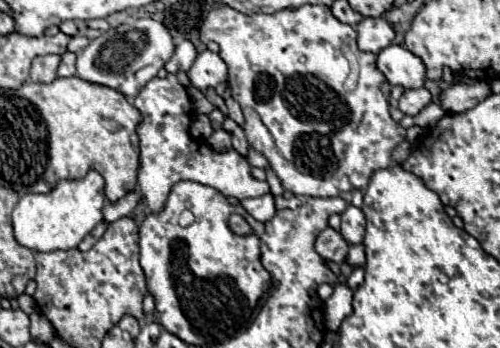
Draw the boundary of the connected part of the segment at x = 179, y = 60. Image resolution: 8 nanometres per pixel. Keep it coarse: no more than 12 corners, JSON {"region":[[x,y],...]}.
{"region":[[184,40],[164,68],[172,74],[192,66],[196,48]]}

